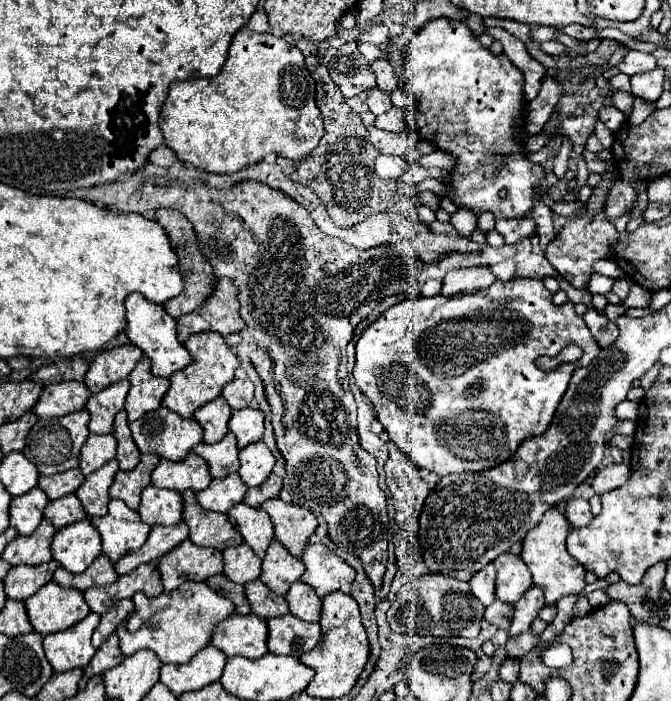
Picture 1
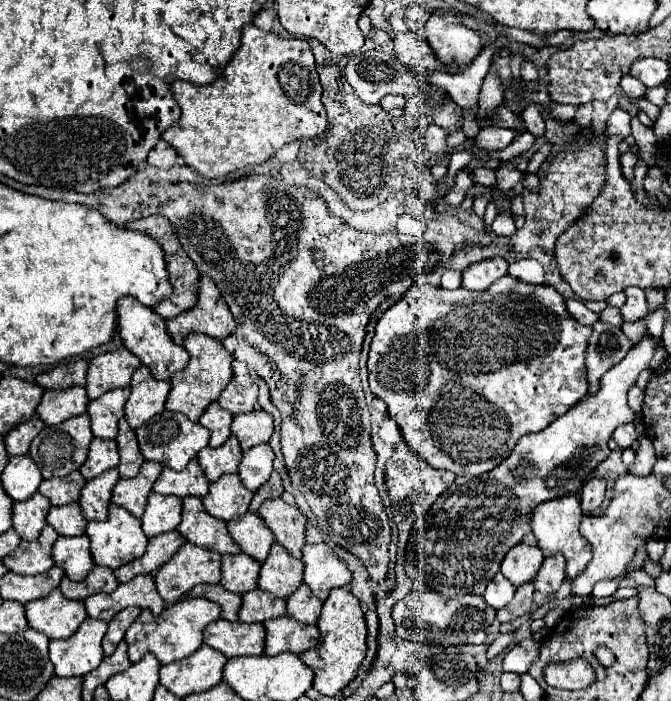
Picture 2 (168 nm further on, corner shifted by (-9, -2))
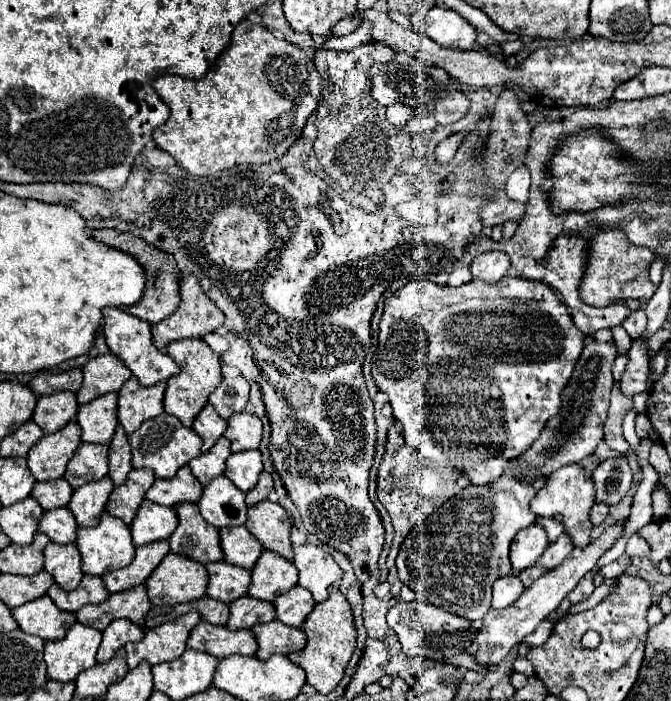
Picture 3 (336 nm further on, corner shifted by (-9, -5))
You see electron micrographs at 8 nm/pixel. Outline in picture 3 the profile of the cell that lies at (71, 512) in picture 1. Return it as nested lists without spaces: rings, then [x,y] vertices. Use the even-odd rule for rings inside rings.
[[[68,508],[46,510],[38,524],[38,532],[46,534],[52,542],[58,544],[72,544],[76,538],[76,528],[76,520]]]

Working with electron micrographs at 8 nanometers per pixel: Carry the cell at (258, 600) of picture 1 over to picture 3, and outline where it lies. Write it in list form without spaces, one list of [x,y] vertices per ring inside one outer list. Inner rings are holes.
[[[242,596],[230,604],[230,618],[226,622],[228,630],[252,628],[260,622],[272,622],[276,618],[272,602],[256,600],[252,596]]]

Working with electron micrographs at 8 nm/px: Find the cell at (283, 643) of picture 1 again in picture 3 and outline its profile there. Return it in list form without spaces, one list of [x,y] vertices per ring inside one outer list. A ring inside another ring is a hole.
[[[272,620],[268,624],[258,624],[252,628],[258,650],[258,660],[268,660],[272,654],[290,654],[298,652],[306,646],[306,634],[300,628],[290,628],[280,620]]]

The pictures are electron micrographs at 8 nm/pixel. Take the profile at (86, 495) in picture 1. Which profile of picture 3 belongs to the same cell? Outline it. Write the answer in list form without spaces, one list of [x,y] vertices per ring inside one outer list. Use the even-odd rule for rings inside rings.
[[[104,476],[102,480],[88,482],[74,490],[66,508],[72,510],[78,526],[96,526],[100,522],[100,514],[104,512],[112,488],[112,480]]]

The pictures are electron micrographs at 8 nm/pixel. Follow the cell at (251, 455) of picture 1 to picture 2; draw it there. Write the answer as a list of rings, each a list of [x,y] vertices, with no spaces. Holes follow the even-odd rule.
[[[256,445],[242,455],[238,475],[250,491],[258,491],[272,475],[274,453],[270,445]]]

